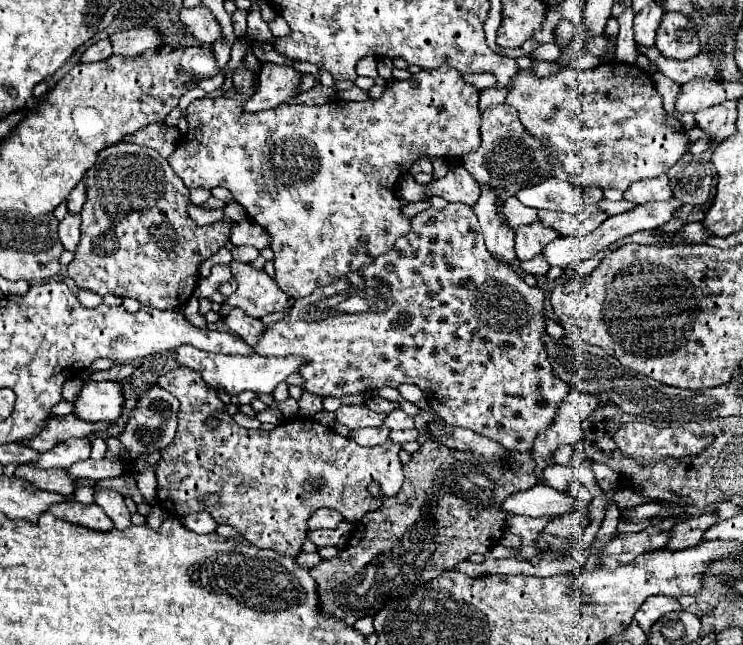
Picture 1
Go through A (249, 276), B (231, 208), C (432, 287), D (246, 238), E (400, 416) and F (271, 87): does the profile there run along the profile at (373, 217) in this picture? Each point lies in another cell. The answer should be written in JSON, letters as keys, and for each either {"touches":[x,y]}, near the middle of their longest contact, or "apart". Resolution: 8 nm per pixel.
{"A":{"touches":[282,289]},"B":{"touches":[242,207]},"C":{"touches":[391,250]},"D":{"touches":[262,228]},"E":"apart","F":{"touches":[259,110]}}

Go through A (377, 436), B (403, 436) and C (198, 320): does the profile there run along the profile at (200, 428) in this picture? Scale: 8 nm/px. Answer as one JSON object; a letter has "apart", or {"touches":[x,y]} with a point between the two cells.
{"A":{"touches":[366,445]},"B":{"touches":[394,442]},"C":"apart"}

